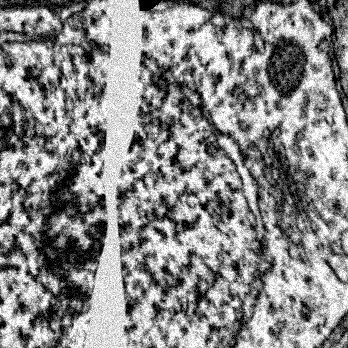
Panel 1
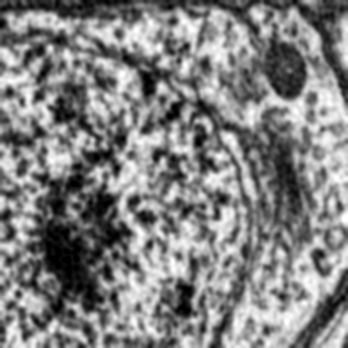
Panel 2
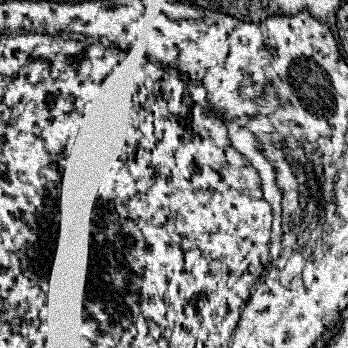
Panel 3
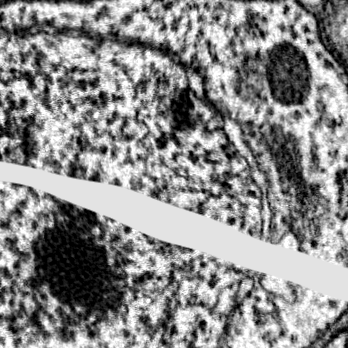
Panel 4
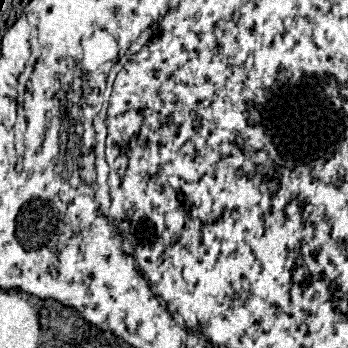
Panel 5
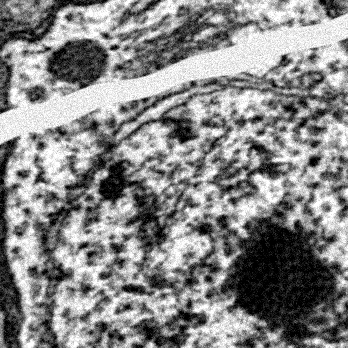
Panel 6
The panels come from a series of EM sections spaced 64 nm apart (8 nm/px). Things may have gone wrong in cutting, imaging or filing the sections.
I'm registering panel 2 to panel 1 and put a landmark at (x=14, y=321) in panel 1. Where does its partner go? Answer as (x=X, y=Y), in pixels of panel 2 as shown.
(x=18, y=313)

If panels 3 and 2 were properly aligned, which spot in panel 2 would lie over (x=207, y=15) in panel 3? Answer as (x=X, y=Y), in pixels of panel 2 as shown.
(x=186, y=4)

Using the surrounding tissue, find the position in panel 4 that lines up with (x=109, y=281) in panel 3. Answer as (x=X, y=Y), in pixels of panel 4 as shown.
(x=88, y=282)

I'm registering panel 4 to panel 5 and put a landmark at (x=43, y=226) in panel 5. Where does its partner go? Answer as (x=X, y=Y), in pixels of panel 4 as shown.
(x=281, y=79)

